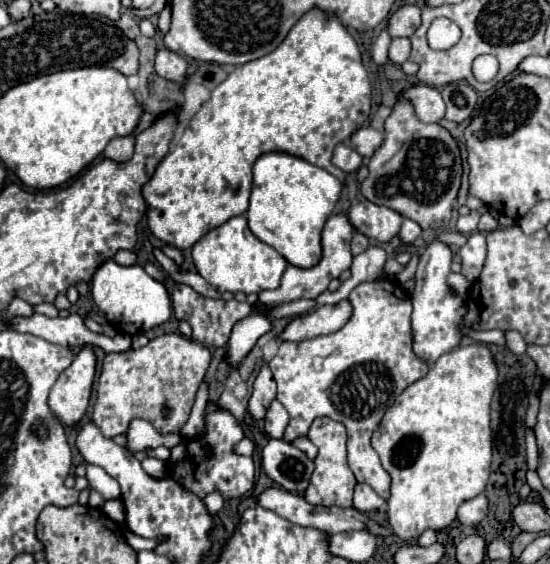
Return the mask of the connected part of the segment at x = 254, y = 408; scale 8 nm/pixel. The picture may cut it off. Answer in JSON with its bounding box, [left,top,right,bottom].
[249,363,277,419]

